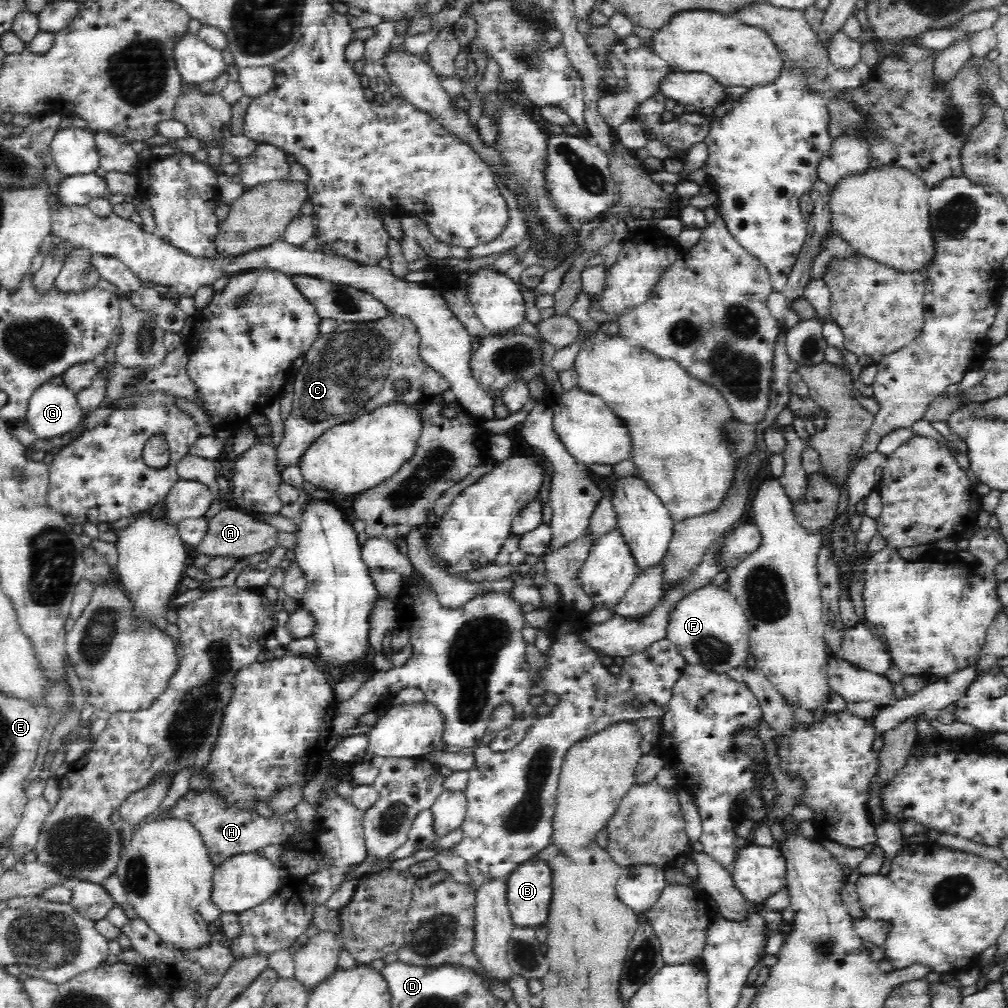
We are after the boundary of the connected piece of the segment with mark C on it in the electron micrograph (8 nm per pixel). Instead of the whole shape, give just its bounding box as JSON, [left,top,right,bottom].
[275,314,450,474]

